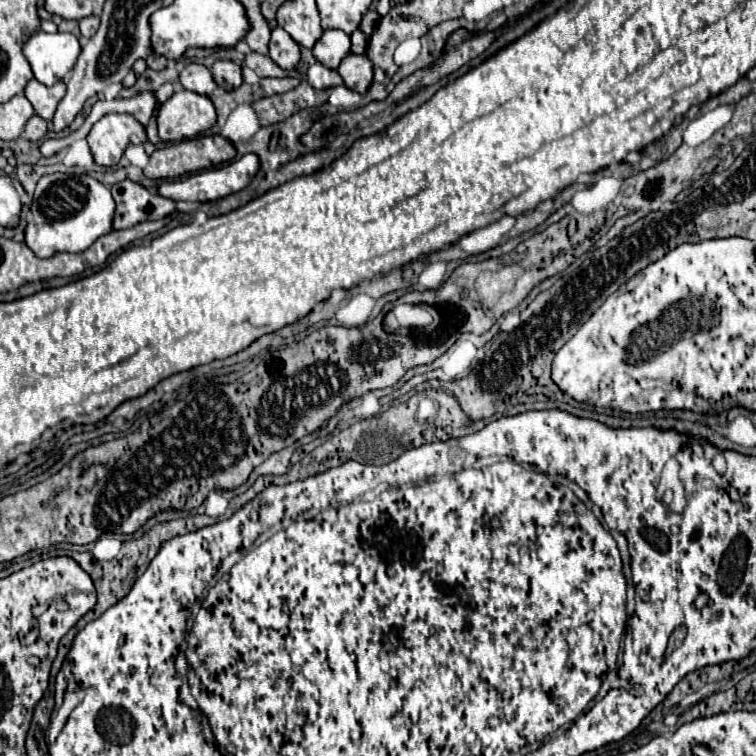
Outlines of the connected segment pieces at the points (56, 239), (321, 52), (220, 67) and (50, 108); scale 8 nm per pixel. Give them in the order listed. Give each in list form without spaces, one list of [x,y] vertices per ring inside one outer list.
[[[51,173],[43,175],[35,187],[33,193],[33,203],[31,203],[31,215],[33,219],[25,227],[25,243],[27,247],[37,255],[37,257],[49,257],[59,251],[67,253],[81,253],[85,251],[97,237],[105,235],[111,231],[111,221],[113,221],[113,211],[115,211],[115,201],[111,197],[111,191],[99,183],[97,179],[89,175],[77,175],[69,177],[65,173]]]
[[[323,31],[321,39],[313,47],[313,55],[319,63],[323,63],[329,69],[337,69],[341,59],[349,55],[349,35],[343,31]]]
[[[215,61],[211,73],[215,83],[225,91],[233,91],[243,83],[241,65],[237,61]]]
[[[33,79],[27,87],[25,87],[25,97],[29,99],[29,103],[33,105],[35,113],[39,117],[43,117],[45,121],[49,121],[55,113],[57,103],[63,99],[65,95],[65,81],[55,83],[53,87],[45,87],[41,85],[37,79]]]

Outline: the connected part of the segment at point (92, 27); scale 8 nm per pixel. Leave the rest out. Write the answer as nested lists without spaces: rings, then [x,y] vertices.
[[[85,17],[79,21],[79,27],[81,27],[83,37],[93,37],[99,27],[99,17]]]

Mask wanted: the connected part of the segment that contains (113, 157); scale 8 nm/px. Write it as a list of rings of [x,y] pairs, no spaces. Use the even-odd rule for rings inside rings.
[[[127,113],[103,115],[87,135],[87,143],[95,163],[105,167],[117,165],[125,147],[129,145],[131,135],[139,135],[141,139],[145,139],[145,129],[135,117]]]

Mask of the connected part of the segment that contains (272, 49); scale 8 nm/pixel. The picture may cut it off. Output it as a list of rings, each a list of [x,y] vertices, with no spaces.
[[[275,27],[271,31],[271,41],[269,41],[269,57],[281,67],[281,69],[293,69],[301,55],[299,55],[299,45],[289,37],[289,33],[281,27]]]

